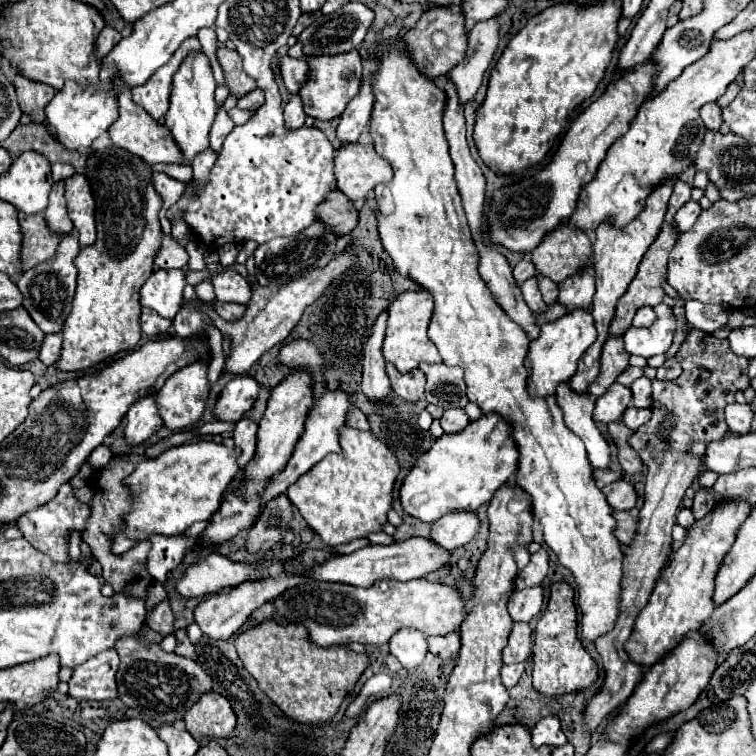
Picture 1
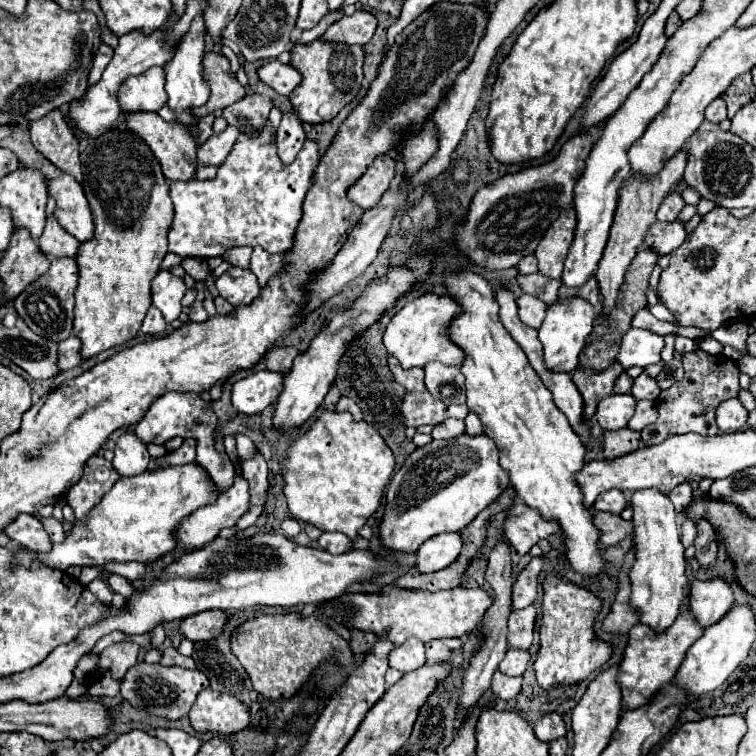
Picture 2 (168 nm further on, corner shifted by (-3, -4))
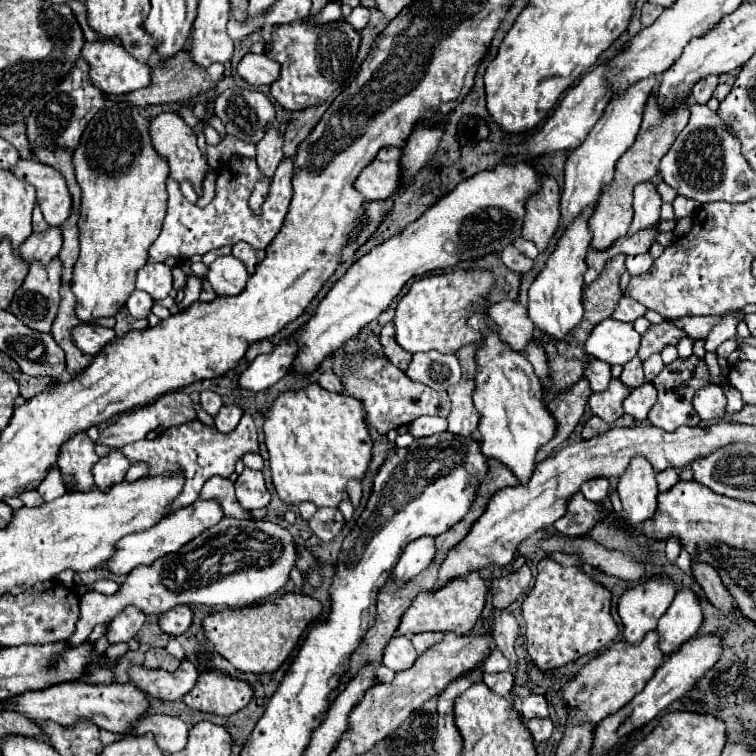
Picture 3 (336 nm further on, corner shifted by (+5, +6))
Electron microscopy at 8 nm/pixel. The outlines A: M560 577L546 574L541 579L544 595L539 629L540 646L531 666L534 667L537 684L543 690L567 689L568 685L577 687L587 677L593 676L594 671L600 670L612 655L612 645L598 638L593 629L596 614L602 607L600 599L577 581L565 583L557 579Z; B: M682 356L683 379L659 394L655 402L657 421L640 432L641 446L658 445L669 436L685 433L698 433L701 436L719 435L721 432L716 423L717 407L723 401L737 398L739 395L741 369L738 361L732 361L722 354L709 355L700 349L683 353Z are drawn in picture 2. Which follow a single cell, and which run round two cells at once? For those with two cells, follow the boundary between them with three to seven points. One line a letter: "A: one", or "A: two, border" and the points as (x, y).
A: one
B: one

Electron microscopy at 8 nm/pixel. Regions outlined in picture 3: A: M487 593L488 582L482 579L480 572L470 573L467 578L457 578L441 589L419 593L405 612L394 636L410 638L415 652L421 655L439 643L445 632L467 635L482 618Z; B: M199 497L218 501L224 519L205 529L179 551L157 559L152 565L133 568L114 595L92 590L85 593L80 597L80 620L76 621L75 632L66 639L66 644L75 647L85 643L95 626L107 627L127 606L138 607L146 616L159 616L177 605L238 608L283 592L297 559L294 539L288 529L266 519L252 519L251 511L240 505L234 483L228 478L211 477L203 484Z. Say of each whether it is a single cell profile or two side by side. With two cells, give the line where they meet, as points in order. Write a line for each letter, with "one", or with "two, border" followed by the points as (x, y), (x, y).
A: two, border (443, 634), (440, 631), (426, 631), (409, 637)
B: two, border (224, 518), (238, 519), (251, 518)

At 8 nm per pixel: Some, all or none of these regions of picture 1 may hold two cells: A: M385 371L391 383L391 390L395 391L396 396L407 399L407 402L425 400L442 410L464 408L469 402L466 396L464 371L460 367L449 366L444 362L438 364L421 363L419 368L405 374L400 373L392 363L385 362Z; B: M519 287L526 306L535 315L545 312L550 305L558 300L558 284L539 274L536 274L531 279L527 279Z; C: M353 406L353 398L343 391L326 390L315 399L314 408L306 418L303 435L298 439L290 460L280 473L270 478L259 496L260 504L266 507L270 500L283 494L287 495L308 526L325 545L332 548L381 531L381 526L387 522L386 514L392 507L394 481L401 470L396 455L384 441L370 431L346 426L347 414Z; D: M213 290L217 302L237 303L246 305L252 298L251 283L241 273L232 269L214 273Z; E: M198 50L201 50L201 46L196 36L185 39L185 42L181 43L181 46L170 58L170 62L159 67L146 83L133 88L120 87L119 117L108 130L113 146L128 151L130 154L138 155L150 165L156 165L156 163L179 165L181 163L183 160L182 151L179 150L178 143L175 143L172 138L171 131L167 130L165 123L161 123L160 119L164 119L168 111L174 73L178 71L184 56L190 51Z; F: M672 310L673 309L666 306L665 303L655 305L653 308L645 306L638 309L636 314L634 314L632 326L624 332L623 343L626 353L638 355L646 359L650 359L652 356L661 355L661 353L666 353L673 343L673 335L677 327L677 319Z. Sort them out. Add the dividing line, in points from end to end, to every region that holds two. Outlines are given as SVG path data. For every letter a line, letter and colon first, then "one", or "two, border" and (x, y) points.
A: two, border (418, 368), (424, 373), (426, 379), (424, 384), (425, 399)
B: two, border (535, 277), (542, 300), (548, 306)
C: two, border (345, 426), (337, 432), (340, 450), (326, 454), (304, 472), (285, 493)
D: one
E: two, border (131, 88), (131, 98), (154, 119), (159, 121)
F: two, border (653, 308), (656, 317), (650, 326), (632, 326)

